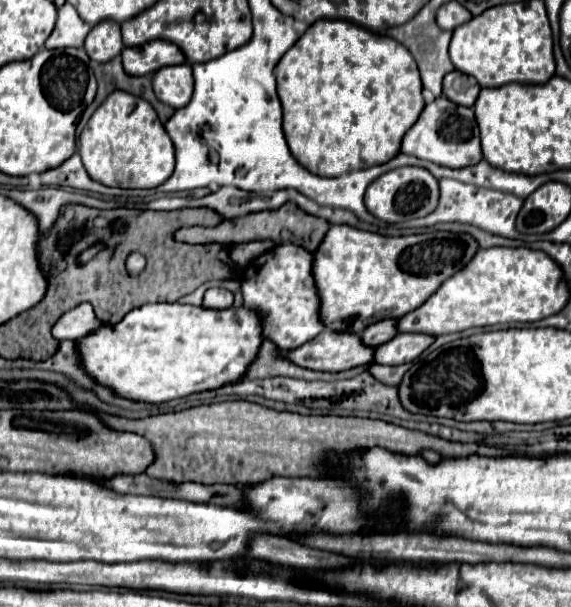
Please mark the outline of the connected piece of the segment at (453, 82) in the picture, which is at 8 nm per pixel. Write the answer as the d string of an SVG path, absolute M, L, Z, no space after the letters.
M451 71L447 77L443 77L443 95L457 105L473 107L477 95L479 95L479 83L473 83L473 77L463 75L461 71Z

